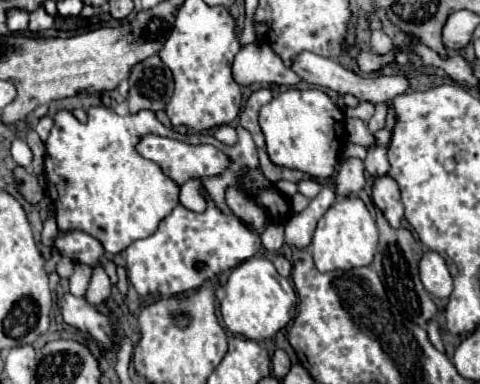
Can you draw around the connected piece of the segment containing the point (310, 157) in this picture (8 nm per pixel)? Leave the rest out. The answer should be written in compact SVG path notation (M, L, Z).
M289 88L275 95L270 104L260 108L260 128L266 136L266 150L274 164L302 170L316 180L326 180L334 174L346 142L344 112L322 90Z

